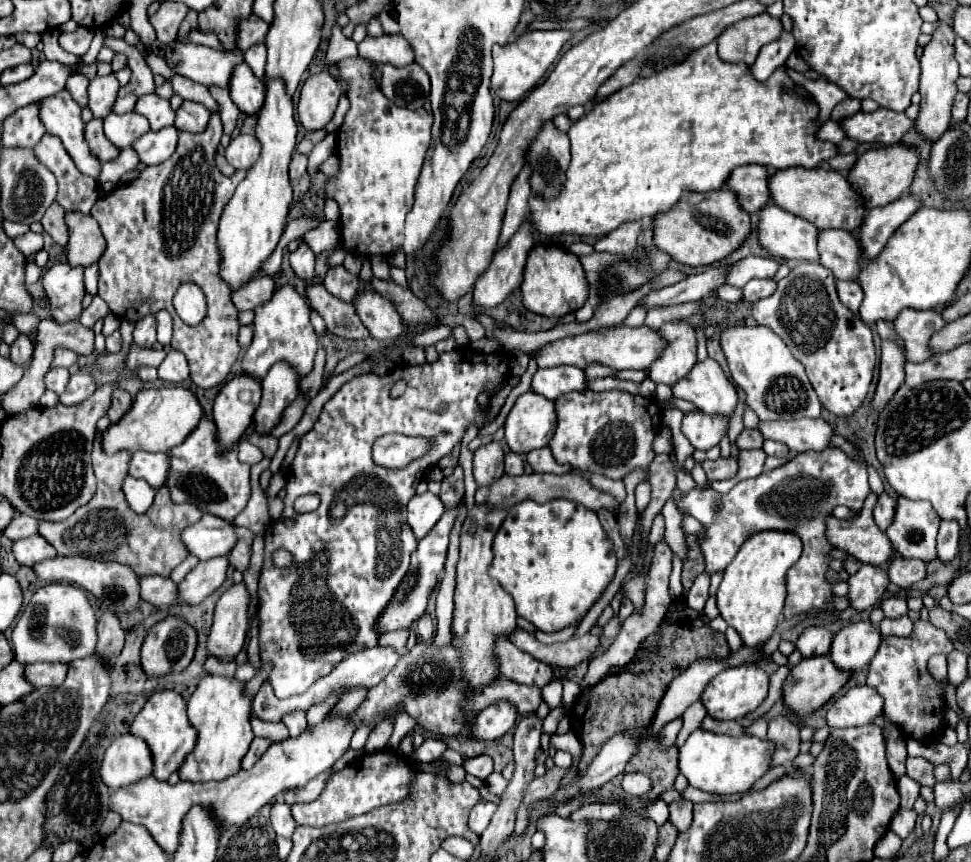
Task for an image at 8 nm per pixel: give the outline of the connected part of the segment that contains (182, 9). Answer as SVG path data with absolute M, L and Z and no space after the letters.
M165 1L165 3L161 3L161 9L153 17L149 17L151 25L157 31L157 39L161 43L173 43L177 39L179 25L181 25L187 11L189 9L183 3Z

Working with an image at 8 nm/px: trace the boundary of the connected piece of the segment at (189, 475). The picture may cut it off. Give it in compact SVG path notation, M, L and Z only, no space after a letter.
M203 419L201 427L181 443L169 451L171 457L171 475L167 479L167 487L171 489L173 501L177 503L193 503L201 507L205 513L213 513L221 519L233 521L247 505L251 497L251 467L239 463L237 451L229 451L225 455L217 453L215 447L215 427L211 419Z

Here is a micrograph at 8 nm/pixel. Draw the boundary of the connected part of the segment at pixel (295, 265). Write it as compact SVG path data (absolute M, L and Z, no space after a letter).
M301 243L301 247L295 253L291 253L289 261L291 261L291 269L295 271L295 275L299 279L303 279L305 283L311 283L313 281L315 255L313 255L313 251L305 243Z

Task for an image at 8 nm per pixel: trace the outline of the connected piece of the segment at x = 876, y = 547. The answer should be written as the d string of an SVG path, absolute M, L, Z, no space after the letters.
M871 493L855 519L839 521L831 517L827 523L827 539L831 539L837 549L847 551L861 563L883 567L893 559L893 547L873 519L875 503L877 495Z

